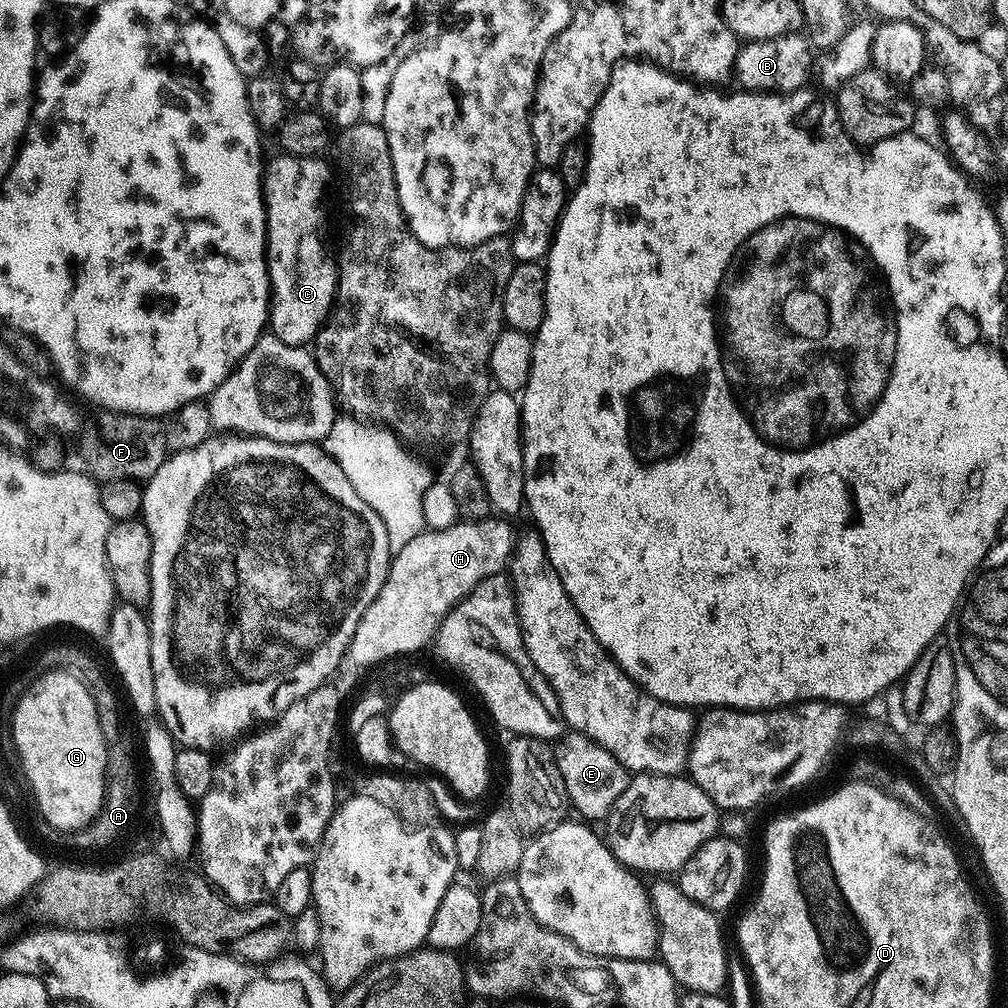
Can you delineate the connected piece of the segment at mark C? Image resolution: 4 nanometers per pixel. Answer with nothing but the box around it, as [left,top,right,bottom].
[264,154,337,346]

